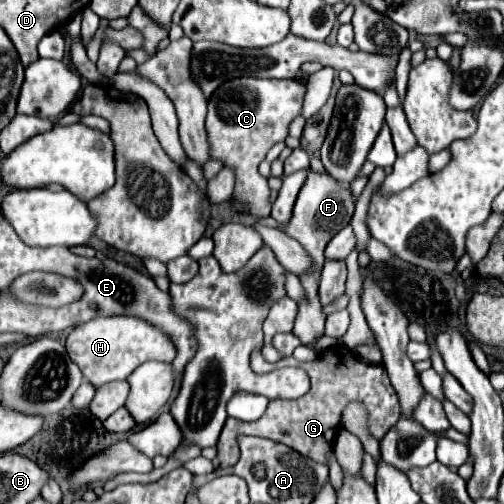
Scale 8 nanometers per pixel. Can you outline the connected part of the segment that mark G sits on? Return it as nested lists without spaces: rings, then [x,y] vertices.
[[[259,347],[257,351],[251,353],[251,367],[255,369],[255,373],[267,373],[267,371],[273,371],[279,367],[301,367],[307,371],[307,375],[311,379],[311,389],[299,399],[271,399],[265,415],[257,421],[245,423],[245,421],[229,417],[225,421],[225,427],[223,427],[219,443],[217,443],[219,453],[213,459],[215,469],[235,465],[235,461],[239,459],[239,449],[237,449],[239,435],[255,435],[255,437],[279,441],[279,443],[285,443],[291,449],[303,453],[305,457],[327,463],[327,453],[331,451],[335,433],[341,425],[341,411],[353,399],[359,399],[365,403],[365,407],[369,411],[369,429],[377,439],[381,439],[385,435],[385,431],[391,425],[395,425],[395,421],[399,419],[399,399],[397,399],[393,385],[389,383],[389,377],[387,377],[387,371],[383,369],[383,365],[363,363],[345,347],[331,347],[329,351],[321,353],[319,359],[313,363],[301,363],[295,357],[283,357],[277,363],[269,363],[269,361],[265,361],[261,349],[263,347]]]

